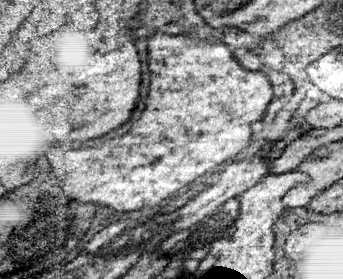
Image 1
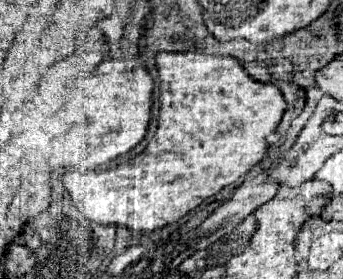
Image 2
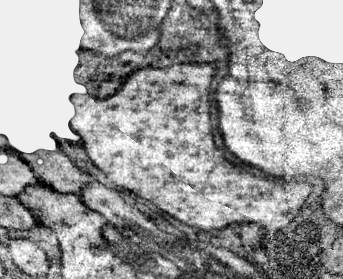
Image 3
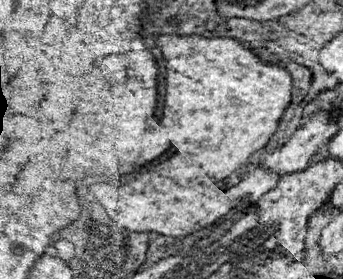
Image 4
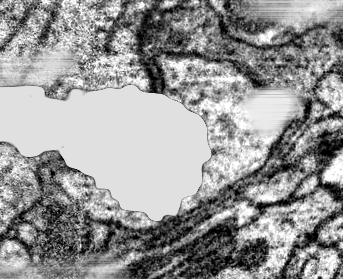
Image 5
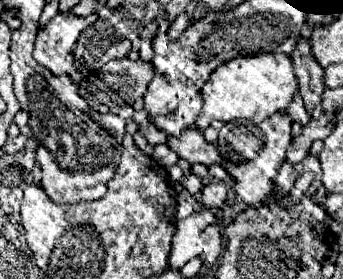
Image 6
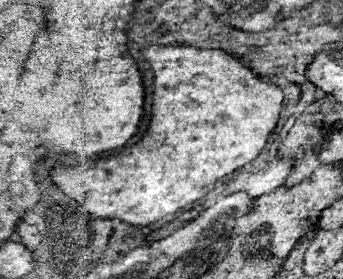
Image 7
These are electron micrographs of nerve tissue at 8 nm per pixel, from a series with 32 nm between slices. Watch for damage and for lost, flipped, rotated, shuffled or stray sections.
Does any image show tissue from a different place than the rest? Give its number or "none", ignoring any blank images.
6

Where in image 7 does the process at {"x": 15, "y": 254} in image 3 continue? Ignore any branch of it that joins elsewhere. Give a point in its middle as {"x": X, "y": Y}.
{"x": 325, "y": 251}

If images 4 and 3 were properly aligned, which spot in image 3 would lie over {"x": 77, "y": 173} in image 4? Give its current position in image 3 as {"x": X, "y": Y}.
{"x": 325, "y": 170}

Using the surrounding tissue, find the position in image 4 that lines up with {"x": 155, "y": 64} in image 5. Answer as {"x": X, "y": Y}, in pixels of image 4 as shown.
{"x": 155, "y": 46}

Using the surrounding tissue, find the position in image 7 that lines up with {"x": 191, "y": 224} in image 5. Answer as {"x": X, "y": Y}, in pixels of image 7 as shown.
{"x": 193, "y": 216}

